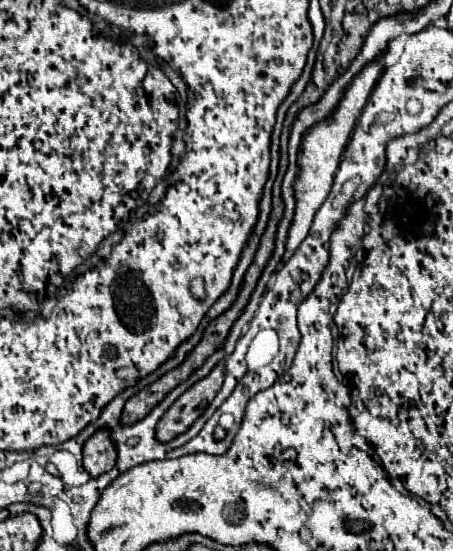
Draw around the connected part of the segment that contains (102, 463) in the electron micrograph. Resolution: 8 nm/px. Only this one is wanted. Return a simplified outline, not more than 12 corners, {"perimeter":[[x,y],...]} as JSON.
{"perimeter":[[105,430],[83,446],[83,468],[91,478],[117,462]]}

